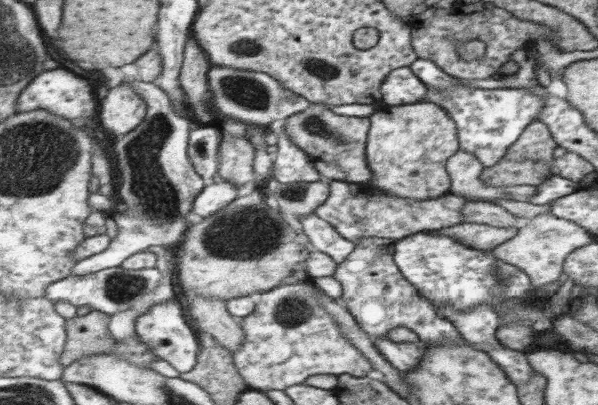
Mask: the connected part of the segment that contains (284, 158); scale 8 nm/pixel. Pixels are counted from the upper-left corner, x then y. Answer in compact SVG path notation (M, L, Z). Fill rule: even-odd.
M284 120L270 124L270 130L278 134L277 152L274 154L271 174L279 183L301 183L321 180L316 165L302 149L299 149L282 130Z

